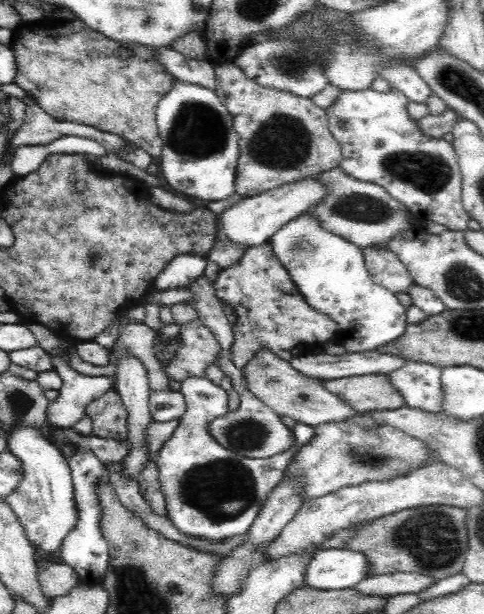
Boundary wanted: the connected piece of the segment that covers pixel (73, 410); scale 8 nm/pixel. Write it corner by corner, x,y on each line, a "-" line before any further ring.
61,338
61,340
63,343
58,346
58,351
55,354
50,354
50,363
52,364
52,369
62,378
63,384
58,390
58,398
50,402
46,409
46,422
60,430
67,430
74,427
86,416
85,409
92,401
105,395
106,391
110,391
114,387
112,387
112,378
106,376
86,376
78,373
69,362
70,350
73,348
76,350
76,342
68,338

